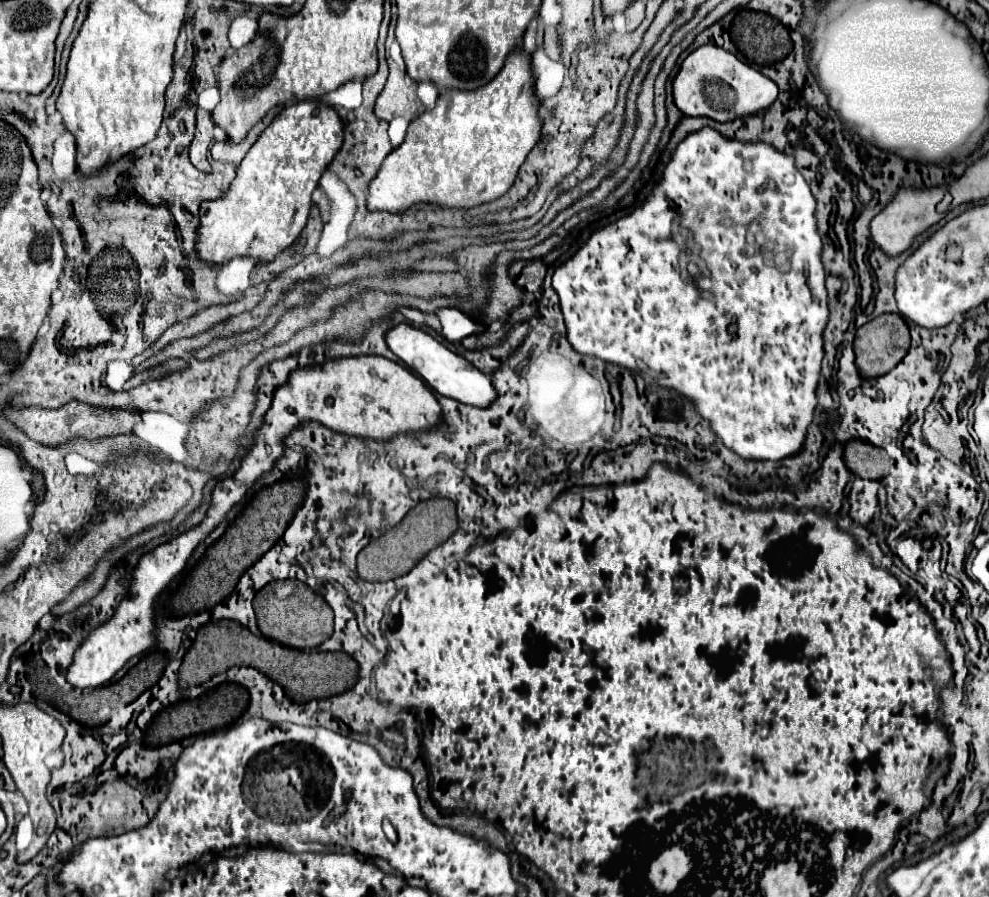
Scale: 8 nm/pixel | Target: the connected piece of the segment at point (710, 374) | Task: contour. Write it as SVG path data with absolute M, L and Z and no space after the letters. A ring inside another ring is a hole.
M705 126L705 128L697 130L697 132L691 132L685 140L681 140L681 142L677 144L677 148L673 150L671 159L667 163L658 184L657 190L663 194L663 200L661 200L659 204L643 204L643 206L639 206L637 210L633 210L629 216L617 220L615 224L609 224L609 226L605 226L605 228L595 230L595 232L589 236L589 240L587 240L587 242L567 260L567 262L563 262L563 264L559 264L559 266L555 268L555 274L553 274L553 288L555 288L555 292L559 294L559 304L561 304L561 312L563 312L563 316L565 316L565 326L567 326L567 340L569 340L569 344L573 346L575 352L579 352L579 354L583 354L583 356L595 356L595 358L601 358L603 362L617 364L617 366L627 368L627 370L631 370L631 372L643 374L649 386L656 384L657 386L661 386L661 388L671 388L671 390L675 390L681 398L687 398L687 400L693 404L695 412L697 412L703 420L709 422L713 434L715 434L717 438L721 438L721 442L723 442L729 450L733 450L739 458L743 458L743 460L753 460L753 462L757 462L757 460L771 460L771 462L777 462L777 460L795 456L795 454L801 450L803 442L805 442L807 428L809 428L809 424L813 422L813 414L815 414L815 408L817 408L817 384L819 384L819 376L821 376L821 360L823 360L823 354L825 354L825 352L823 352L823 332L825 332L827 322L829 322L829 316L831 316L831 312L829 312L827 288L825 288L825 270L823 270L823 262L821 262L823 242L821 242L821 234L819 234L817 220L815 220L815 206L817 206L817 202L815 202L815 196L813 196L811 190L809 190L807 180L805 180L805 178L801 176L801 172L795 168L795 158L793 158L793 156L787 156L787 154L783 154L783 152L779 152L775 146L765 144L765 142L739 142L739 140L731 140L731 138L723 136L721 132L717 132L717 130ZM677 212L683 212L683 216L681 216L681 226L689 228L693 234L699 234L699 238L693 238L695 244L699 244L699 248L701 248L701 250L699 250L699 258L713 266L713 268L711 268L711 278L703 278L703 280L707 280L707 282L709 282L709 280L713 280L713 282L715 282L715 280L731 280L729 284L725 282L725 288L721 288L721 284L713 284L713 290L709 290L709 284L707 284L707 288L703 288L703 294L701 294L701 290L691 282L691 274L695 272L695 268L689 270L689 266L687 266L685 260L683 260L681 246L677 246L677 242L669 240L669 236L673 234L673 232L671 232L671 226L673 226L673 220L675 220Z

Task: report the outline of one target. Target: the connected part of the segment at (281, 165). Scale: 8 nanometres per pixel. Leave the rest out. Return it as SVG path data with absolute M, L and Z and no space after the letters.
M303 100L283 108L263 130L259 140L251 146L247 156L241 160L237 176L225 196L201 204L201 224L197 240L199 258L211 264L229 262L235 256L253 256L259 262L269 262L275 258L277 252L293 244L303 226L307 224L307 216L311 210L311 194L317 188L321 174L331 164L333 156L341 150L343 134L345 124L337 110L329 104Z

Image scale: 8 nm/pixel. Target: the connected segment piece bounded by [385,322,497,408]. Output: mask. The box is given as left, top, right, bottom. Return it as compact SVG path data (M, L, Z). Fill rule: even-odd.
M397 324L393 328L387 330L385 334L385 342L389 346L389 350L401 360L405 362L417 376L421 376L435 392L439 392L441 396L459 400L463 404L471 404L471 406L479 406L485 408L489 406L497 394L495 388L491 384L491 380L479 372L473 364L469 364L465 358L461 358L459 354L447 350L441 342L437 342L433 336L429 336L427 332L411 326L411 324Z

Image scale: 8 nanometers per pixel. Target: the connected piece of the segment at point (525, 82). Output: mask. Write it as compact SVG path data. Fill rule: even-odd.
M517 46L491 82L475 90L441 90L437 104L431 110L421 112L409 124L403 144L383 160L377 178L367 190L367 208L399 214L417 202L433 202L445 208L473 208L497 200L511 188L519 166L539 142L541 130L543 118L541 100L537 98L533 82L533 56Z

